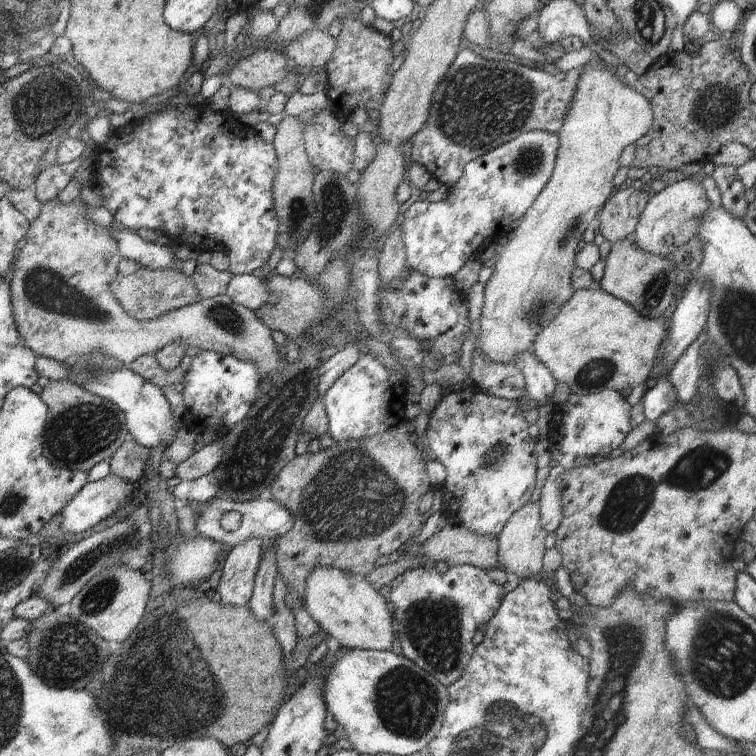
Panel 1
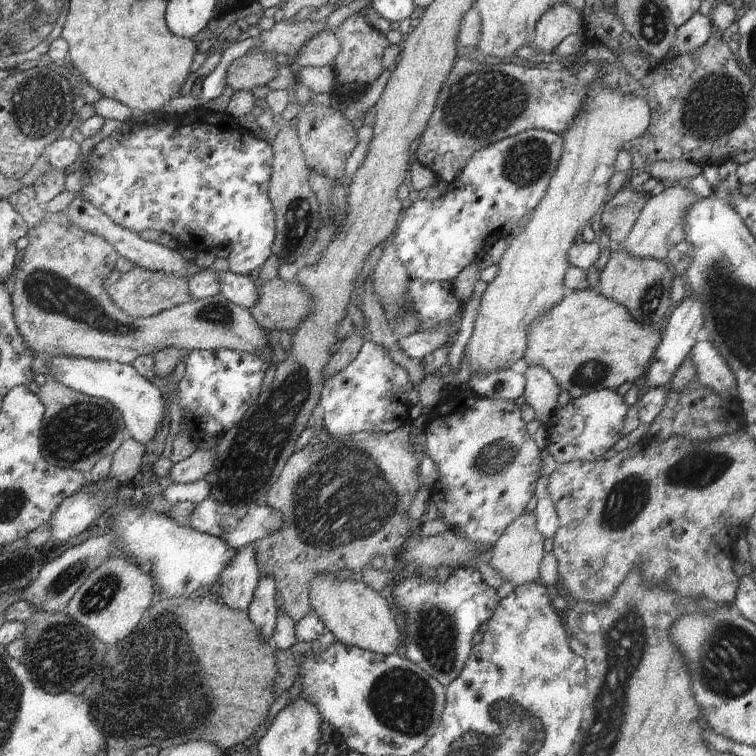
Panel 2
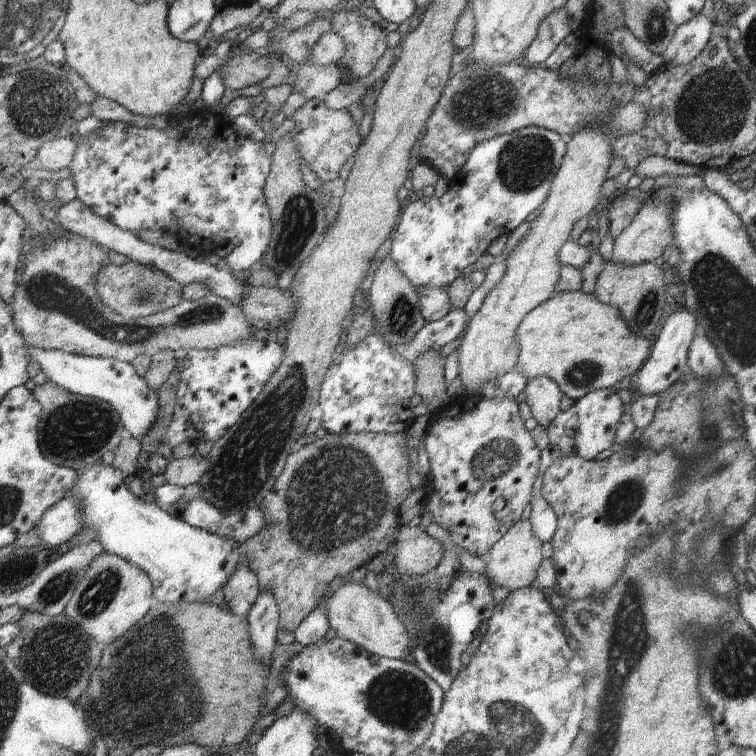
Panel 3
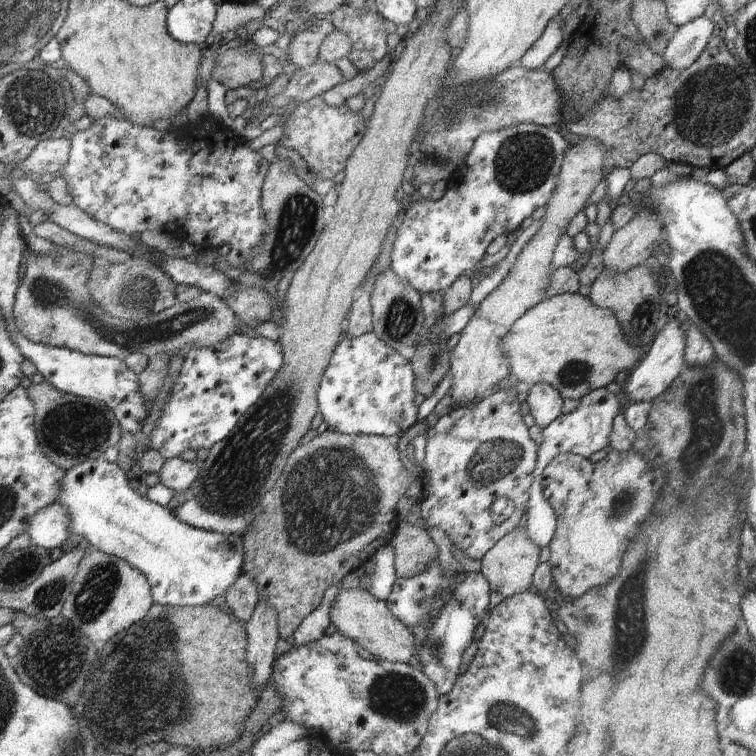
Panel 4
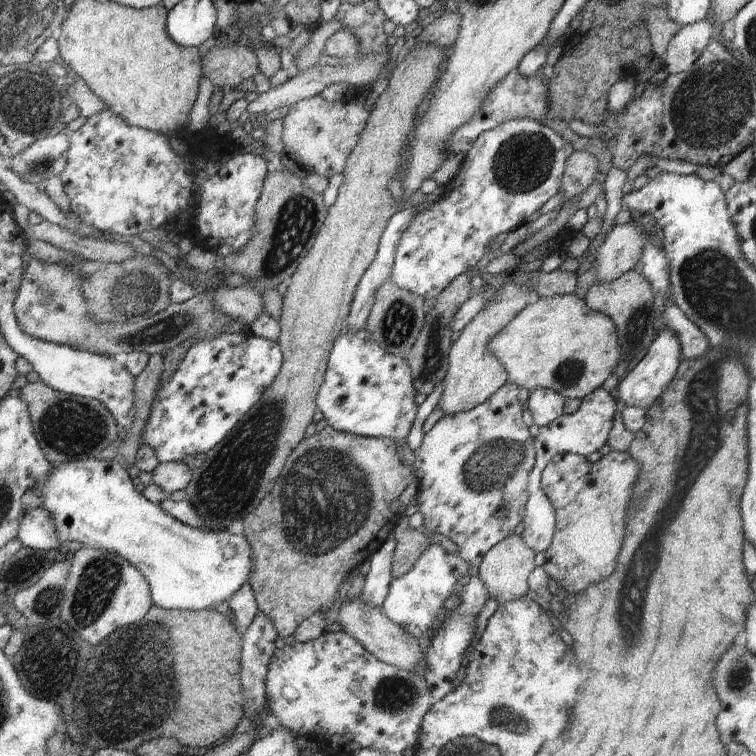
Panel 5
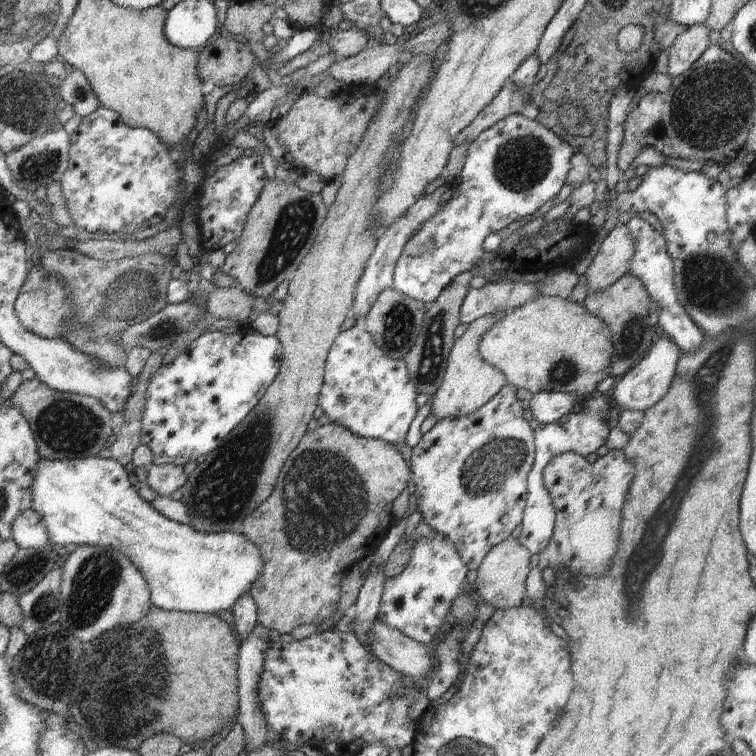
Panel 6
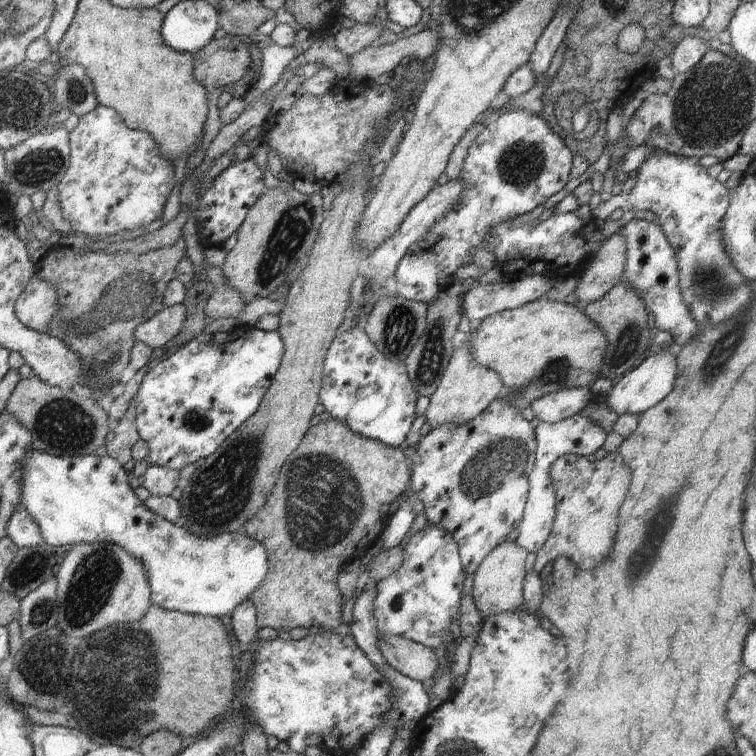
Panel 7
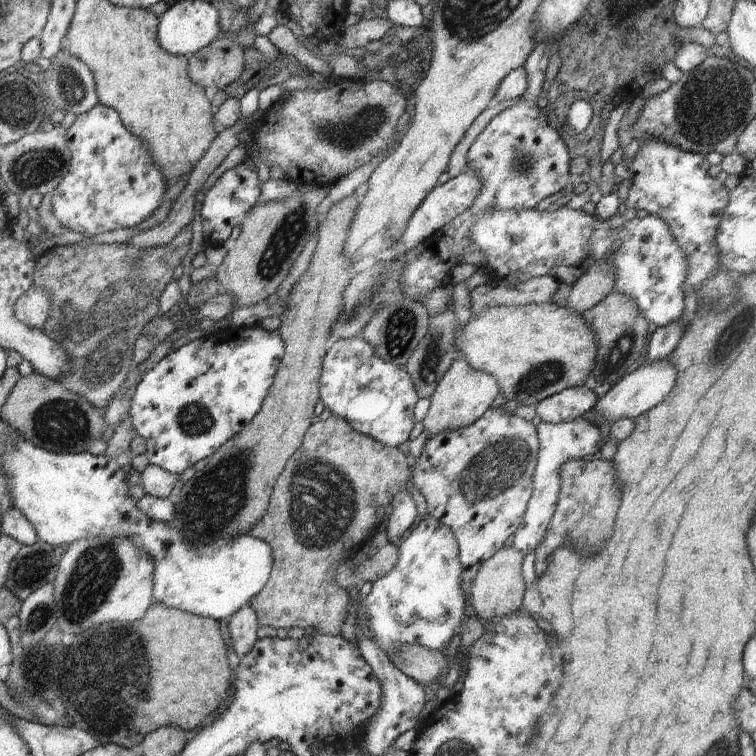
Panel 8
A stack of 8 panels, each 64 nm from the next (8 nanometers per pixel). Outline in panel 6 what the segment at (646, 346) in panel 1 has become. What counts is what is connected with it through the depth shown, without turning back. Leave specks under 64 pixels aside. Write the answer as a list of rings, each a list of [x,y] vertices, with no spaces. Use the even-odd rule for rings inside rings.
[[[536,296],[523,305],[507,309],[506,314],[480,338],[478,352],[482,360],[488,360],[504,374],[507,383],[517,390],[528,390],[532,395],[536,392],[558,391],[576,396],[588,396],[596,391],[596,386],[610,376],[612,364],[612,332],[594,314],[590,314],[584,304],[578,304],[570,298]]]

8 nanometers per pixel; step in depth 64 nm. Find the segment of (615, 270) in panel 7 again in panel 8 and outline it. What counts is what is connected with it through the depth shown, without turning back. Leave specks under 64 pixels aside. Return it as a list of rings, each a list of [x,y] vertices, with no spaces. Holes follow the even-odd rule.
[[[607,263],[594,264],[571,288],[566,308],[576,315],[597,306],[615,286],[613,267]]]

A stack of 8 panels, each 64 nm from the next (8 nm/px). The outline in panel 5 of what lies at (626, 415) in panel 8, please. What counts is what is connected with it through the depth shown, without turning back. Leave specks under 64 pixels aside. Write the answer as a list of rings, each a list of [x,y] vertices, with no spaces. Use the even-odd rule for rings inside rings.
[[[664,328],[652,341],[648,347],[648,352],[642,360],[638,361],[619,381],[616,392],[614,393],[617,401],[621,406],[642,406],[648,408],[652,402],[662,396],[667,386],[672,382],[676,371],[682,364],[682,348],[678,342],[678,336],[670,328]]]

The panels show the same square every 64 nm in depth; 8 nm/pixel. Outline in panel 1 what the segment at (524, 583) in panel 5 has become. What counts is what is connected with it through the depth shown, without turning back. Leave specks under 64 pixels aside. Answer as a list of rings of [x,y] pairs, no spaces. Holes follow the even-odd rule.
[[[540,500],[537,502],[528,502],[520,510],[516,510],[506,522],[502,532],[497,537],[498,542],[498,562],[502,569],[518,578],[532,579],[536,574],[546,575],[543,568],[543,558],[545,555],[544,541],[547,533],[540,524]]]

